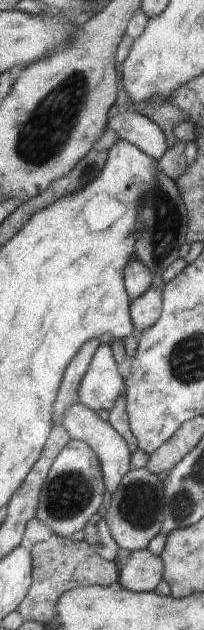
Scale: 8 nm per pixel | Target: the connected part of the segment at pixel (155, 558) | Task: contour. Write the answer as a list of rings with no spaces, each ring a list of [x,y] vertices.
[[[150,549],[123,557],[123,568],[117,586],[135,592],[153,592],[165,580],[165,561]]]

